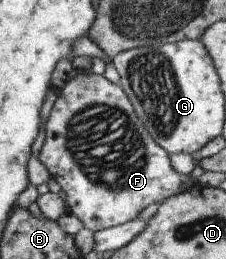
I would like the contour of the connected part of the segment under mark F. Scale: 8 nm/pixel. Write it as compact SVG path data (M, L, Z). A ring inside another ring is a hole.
M73 70L55 94L50 116L44 124L46 134L38 152L38 160L58 184L59 190L64 192L67 211L76 216L88 230L96 232L134 220L148 204L167 199L178 188L188 188L192 181L197 184L191 176L178 175L172 170L168 155L150 138L142 121L134 116L128 97L117 83L88 70L83 73Z

